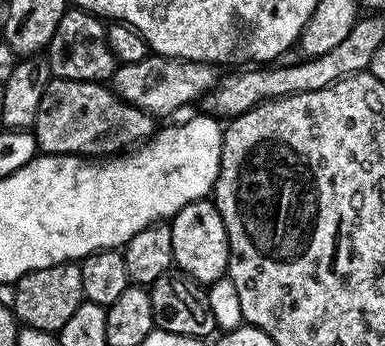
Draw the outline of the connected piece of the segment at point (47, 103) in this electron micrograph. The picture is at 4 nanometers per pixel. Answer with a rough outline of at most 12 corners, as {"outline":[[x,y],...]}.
{"outline":[[52,77],[33,133],[83,156],[109,128],[150,138],[156,119],[110,85]]}

